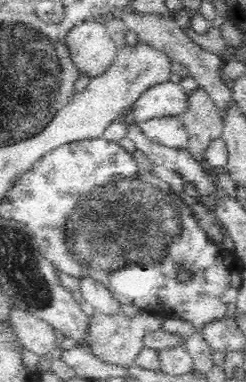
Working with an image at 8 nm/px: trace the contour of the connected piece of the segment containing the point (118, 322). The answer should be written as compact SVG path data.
M121 311L113 314L94 313L92 315L92 340L93 351L99 359L115 365L129 366L147 347L146 340L153 333L164 330L168 317L161 313L150 313L150 311L141 311L135 317L127 317Z

